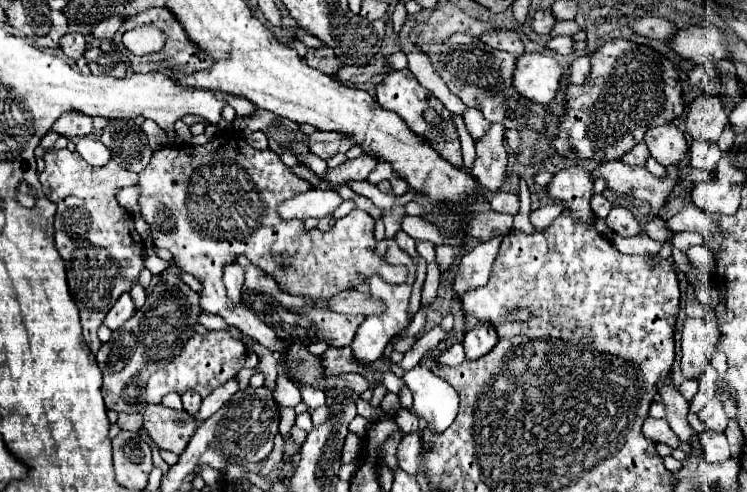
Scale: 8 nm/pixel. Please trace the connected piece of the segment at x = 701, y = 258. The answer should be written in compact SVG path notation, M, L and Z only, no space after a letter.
M696 244L696 246L690 246L686 250L686 256L690 258L690 264L698 270L702 282L708 282L710 280L710 274L712 274L712 268L714 268L714 260L708 252L708 248L704 244Z

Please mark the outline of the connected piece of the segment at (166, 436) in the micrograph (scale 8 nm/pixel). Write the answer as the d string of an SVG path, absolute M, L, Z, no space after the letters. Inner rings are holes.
M162 404L146 406L144 410L144 430L158 444L158 448L172 450L176 454L184 452L184 446L196 430L196 422L188 412L178 412Z

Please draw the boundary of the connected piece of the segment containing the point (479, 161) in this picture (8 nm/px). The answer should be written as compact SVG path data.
M490 124L486 134L476 140L476 160L470 168L472 176L486 188L496 192L506 174L506 148L504 148L504 126Z

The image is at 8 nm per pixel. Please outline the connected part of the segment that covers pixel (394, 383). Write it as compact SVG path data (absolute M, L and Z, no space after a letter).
M386 372L384 374L384 386L388 388L388 392L394 392L394 394L400 394L402 392L402 388L406 386L406 382L404 382L404 378L400 378L400 376L396 376L394 372Z

